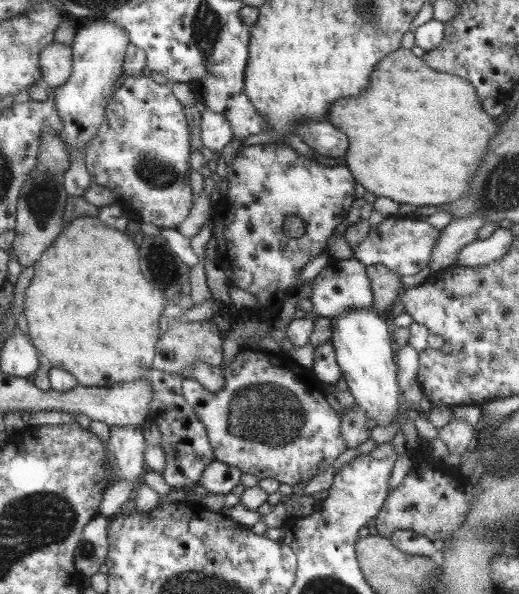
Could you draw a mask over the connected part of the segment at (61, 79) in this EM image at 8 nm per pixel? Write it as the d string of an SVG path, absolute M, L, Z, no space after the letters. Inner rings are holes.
M54 41L46 50L42 50L42 84L58 88L65 85L73 73L73 46Z

